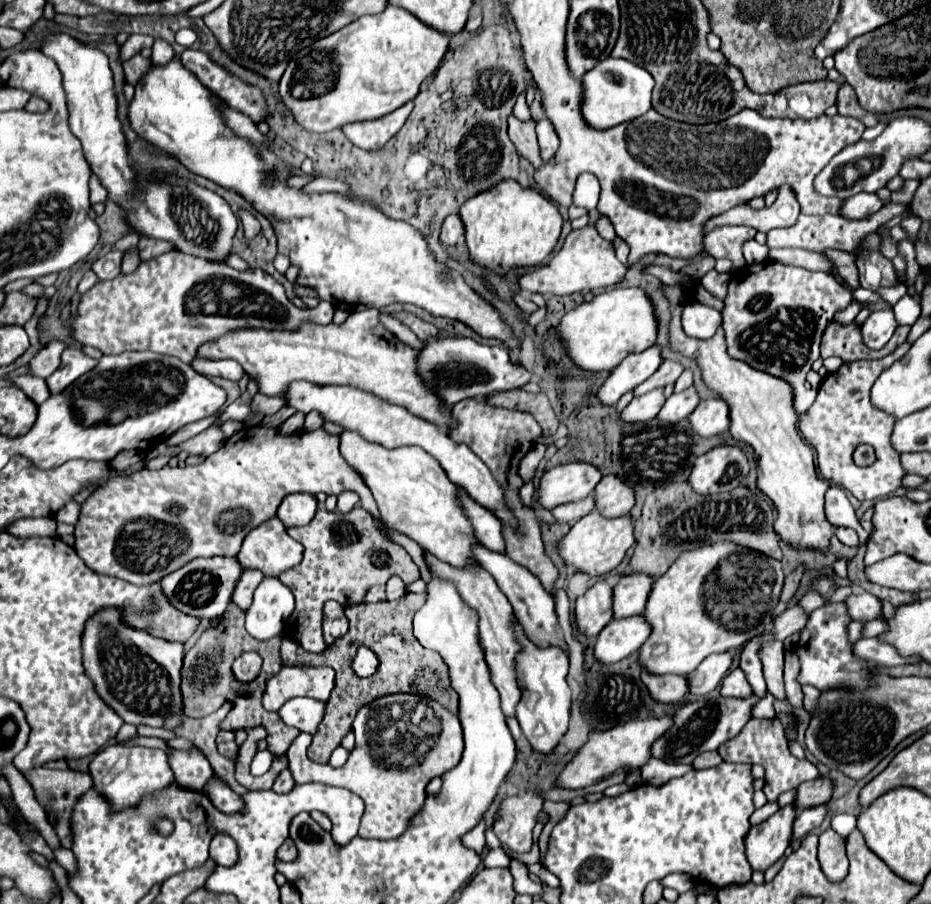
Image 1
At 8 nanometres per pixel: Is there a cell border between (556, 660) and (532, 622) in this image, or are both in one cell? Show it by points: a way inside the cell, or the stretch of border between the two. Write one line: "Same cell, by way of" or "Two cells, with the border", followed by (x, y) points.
Two cells, with the border (516, 621), (523, 627), (523, 632), (525, 633), (525, 636), (531, 642), (534, 642), (539, 648), (557, 647), (560, 648), (566, 655), (568, 655)

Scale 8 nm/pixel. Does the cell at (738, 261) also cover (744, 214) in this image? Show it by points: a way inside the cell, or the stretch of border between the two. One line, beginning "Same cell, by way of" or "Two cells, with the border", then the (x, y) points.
Two cells, with the border (705, 232), (710, 232), (712, 229), (726, 225), (745, 225), (753, 227), (755, 228), (755, 230), (758, 231)

